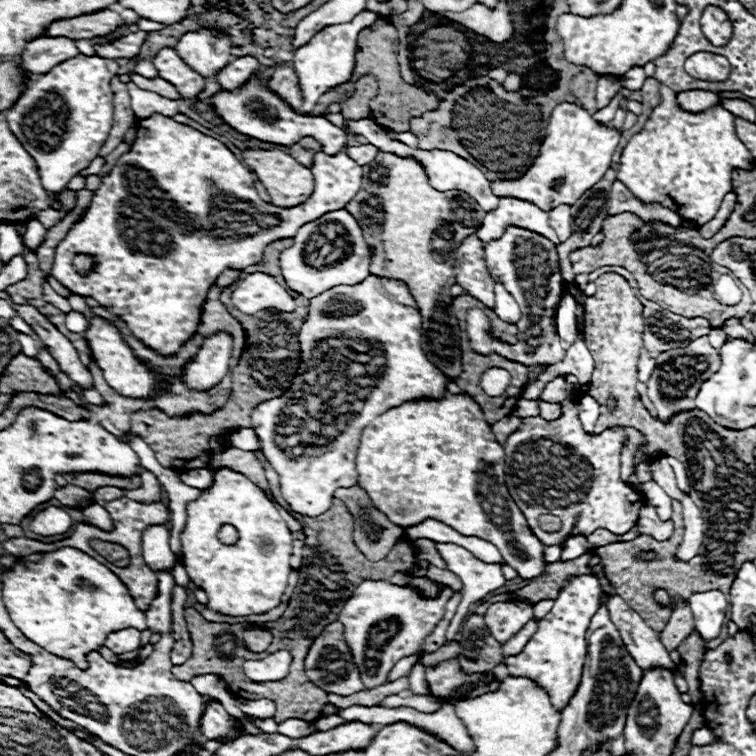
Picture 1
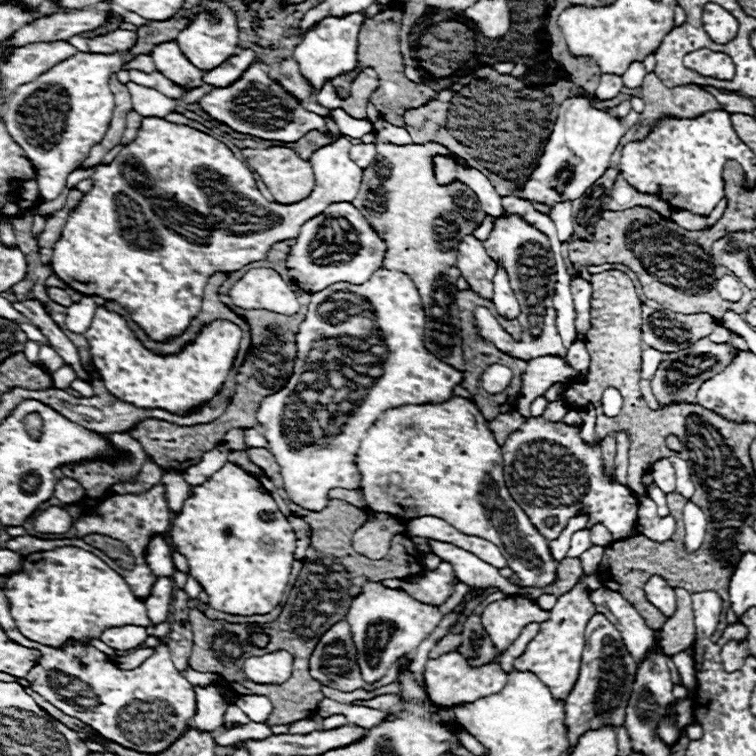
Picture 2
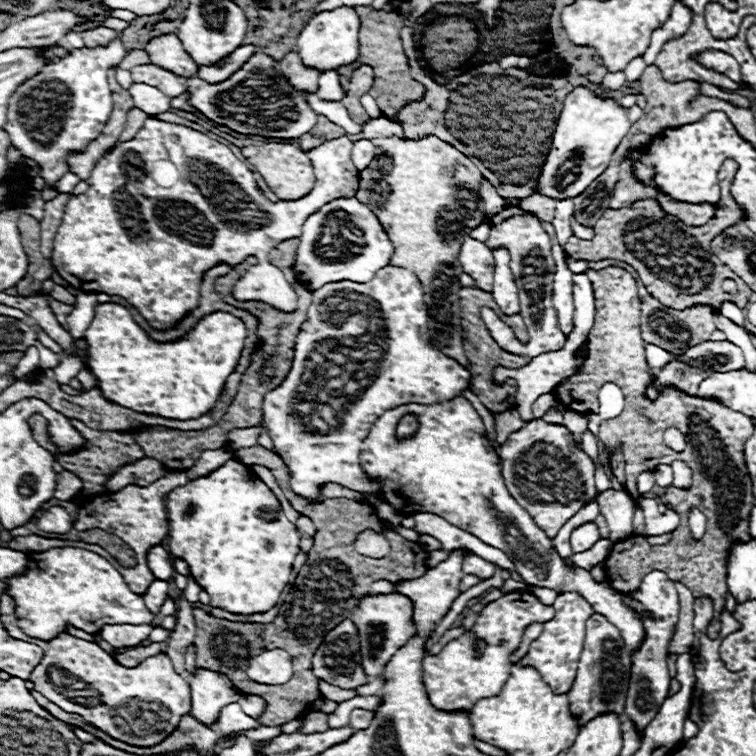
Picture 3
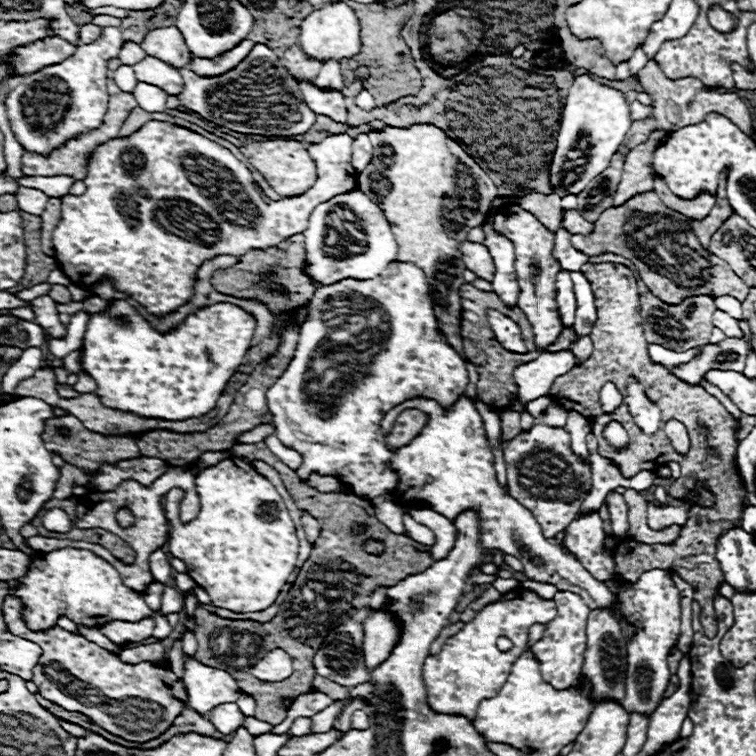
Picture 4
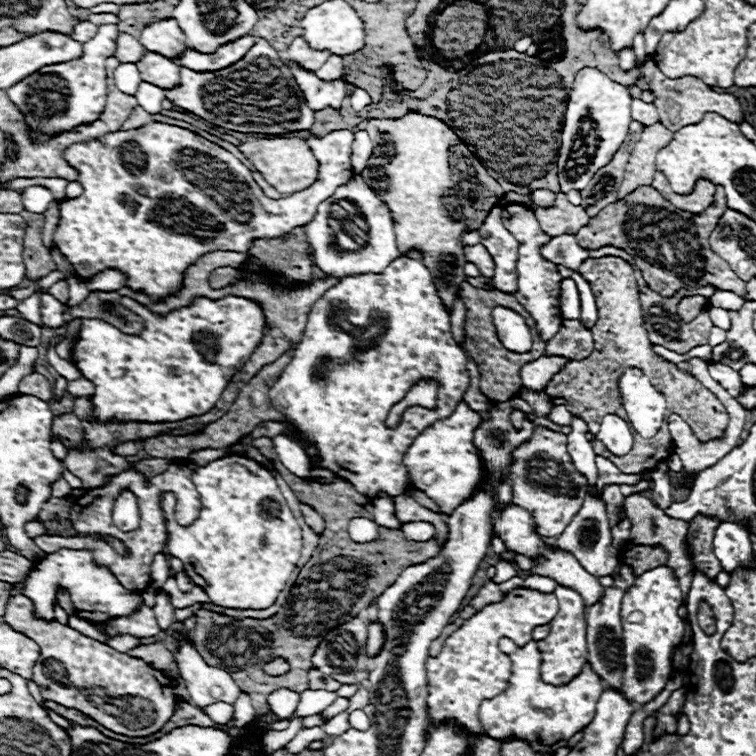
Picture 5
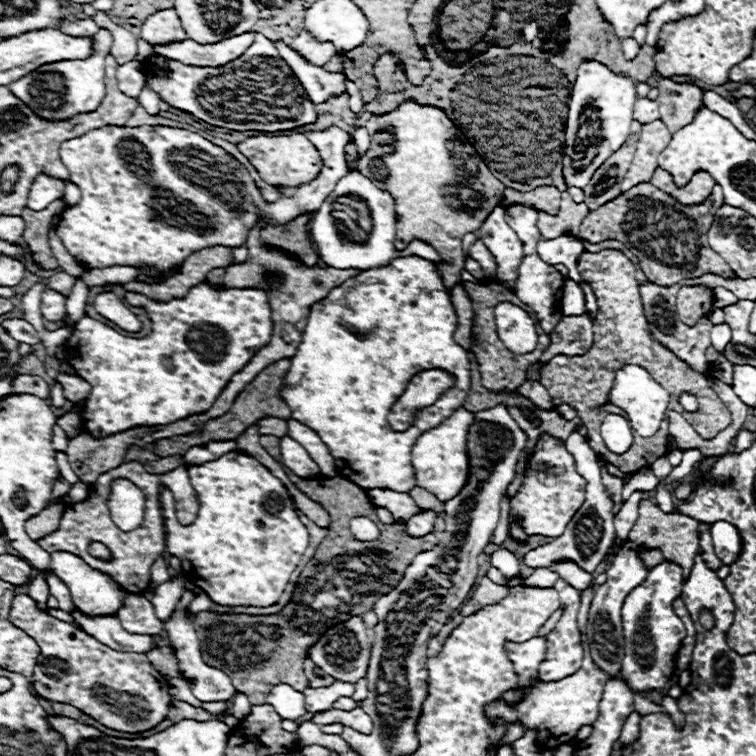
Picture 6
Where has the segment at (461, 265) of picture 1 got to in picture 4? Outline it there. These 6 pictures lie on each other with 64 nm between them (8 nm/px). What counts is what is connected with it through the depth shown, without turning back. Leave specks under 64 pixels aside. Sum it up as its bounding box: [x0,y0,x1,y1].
[460,240,494,282]

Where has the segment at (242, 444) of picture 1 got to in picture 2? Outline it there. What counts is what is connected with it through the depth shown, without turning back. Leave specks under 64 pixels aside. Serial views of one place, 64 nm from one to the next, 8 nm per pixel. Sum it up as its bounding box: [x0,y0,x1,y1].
[244,428,266,448]

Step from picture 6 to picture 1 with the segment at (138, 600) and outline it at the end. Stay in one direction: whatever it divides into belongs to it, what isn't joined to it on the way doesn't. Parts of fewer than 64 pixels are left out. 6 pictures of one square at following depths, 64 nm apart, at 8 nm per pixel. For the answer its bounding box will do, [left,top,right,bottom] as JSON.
[106,630,140,654]

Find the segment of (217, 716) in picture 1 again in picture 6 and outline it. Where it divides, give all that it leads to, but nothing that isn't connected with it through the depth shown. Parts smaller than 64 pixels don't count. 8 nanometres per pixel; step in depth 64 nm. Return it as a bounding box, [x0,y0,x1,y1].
[166,594,238,702]

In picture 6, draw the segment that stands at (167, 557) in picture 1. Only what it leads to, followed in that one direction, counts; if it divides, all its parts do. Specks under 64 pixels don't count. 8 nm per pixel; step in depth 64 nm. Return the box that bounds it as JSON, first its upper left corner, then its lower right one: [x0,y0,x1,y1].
[152,556,168,586]

